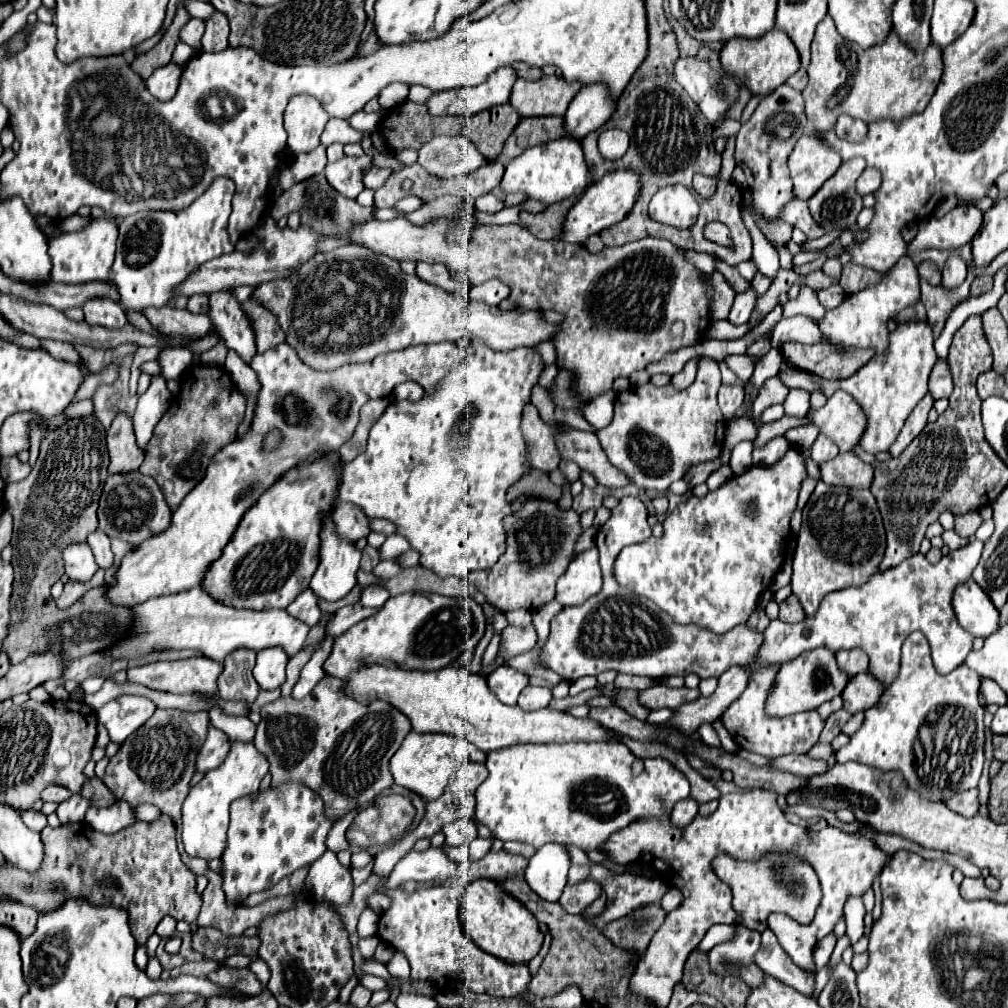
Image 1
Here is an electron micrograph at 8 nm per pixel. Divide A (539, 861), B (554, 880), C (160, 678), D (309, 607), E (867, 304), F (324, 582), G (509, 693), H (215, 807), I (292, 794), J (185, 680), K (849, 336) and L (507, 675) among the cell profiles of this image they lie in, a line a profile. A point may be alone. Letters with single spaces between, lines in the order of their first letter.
A B
C J
D
E K
F
G L
H
I

